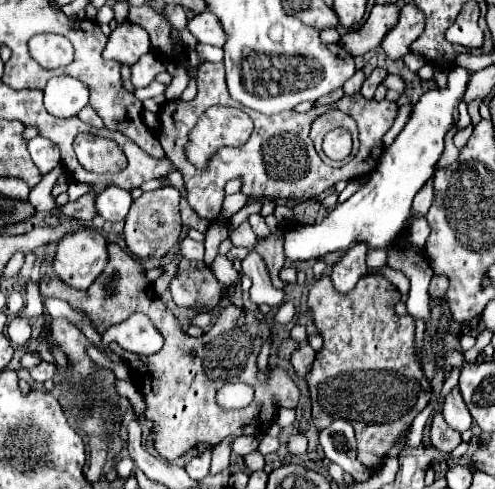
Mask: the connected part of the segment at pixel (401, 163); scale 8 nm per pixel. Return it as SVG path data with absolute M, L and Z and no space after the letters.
M453 67L449 71L447 87L431 89L421 95L413 105L411 117L397 139L383 151L379 165L371 173L369 183L365 183L353 197L331 209L331 213L313 225L295 225L285 235L285 259L307 261L319 259L333 251L345 251L355 241L367 241L372 248L388 249L399 233L403 231L407 219L411 217L411 201L415 193L433 175L433 167L443 153L443 137L459 119L459 103L463 101L463 91L469 83L471 71L465 67Z

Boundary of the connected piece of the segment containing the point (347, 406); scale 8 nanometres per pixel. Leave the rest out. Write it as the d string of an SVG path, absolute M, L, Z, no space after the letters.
M365 275L353 291L341 295L331 287L329 277L321 277L307 295L307 305L313 311L315 325L323 337L323 347L317 351L311 371L305 379L313 401L313 419L319 429L327 427L335 419L347 419L355 427L357 457L375 471L381 457L399 441L399 437L411 427L415 415L431 401L431 385L425 377L419 357L415 353L415 321L413 317L399 317L395 303L399 301L397 287L383 275Z

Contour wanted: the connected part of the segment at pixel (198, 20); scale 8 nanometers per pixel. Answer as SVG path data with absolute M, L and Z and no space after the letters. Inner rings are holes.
M211 11L199 13L195 19L189 21L187 29L201 43L209 43L209 45L215 45L215 47L223 47L225 41L227 41L227 35L223 31L223 25L219 23L219 17L215 13L211 13Z

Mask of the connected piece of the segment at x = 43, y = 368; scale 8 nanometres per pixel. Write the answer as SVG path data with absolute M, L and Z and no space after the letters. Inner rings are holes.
M41 362L38 366L28 370L30 376L37 382L44 383L55 375L56 367L52 363Z

